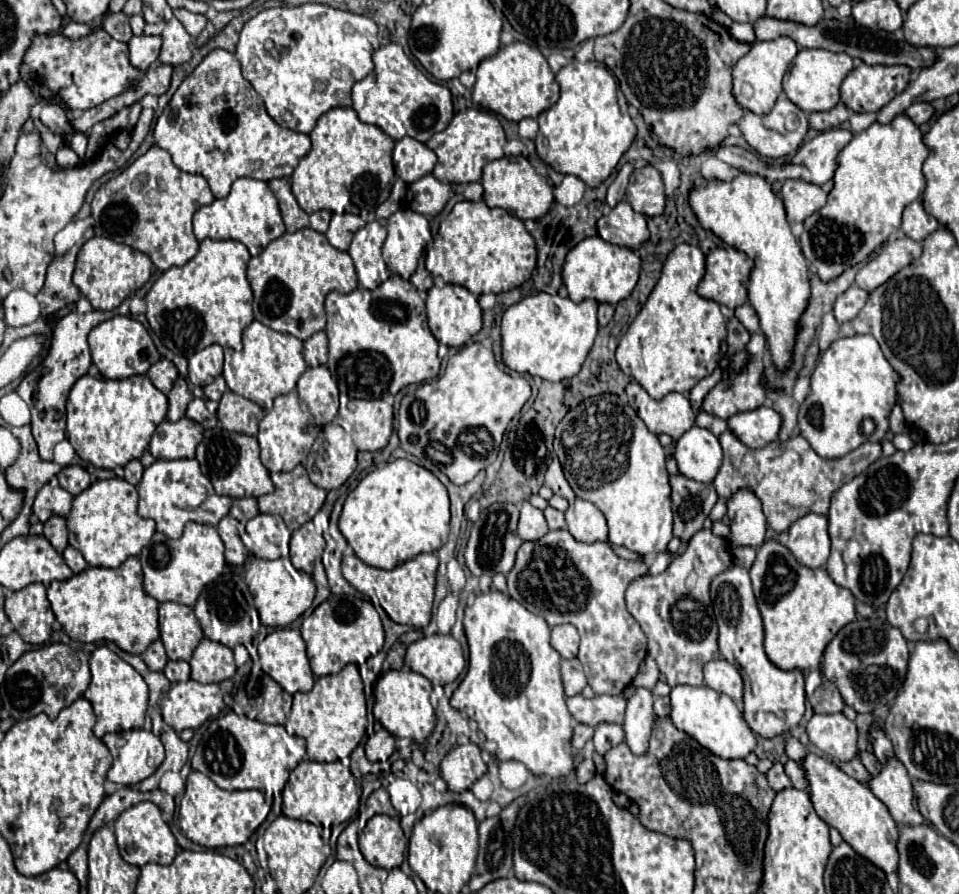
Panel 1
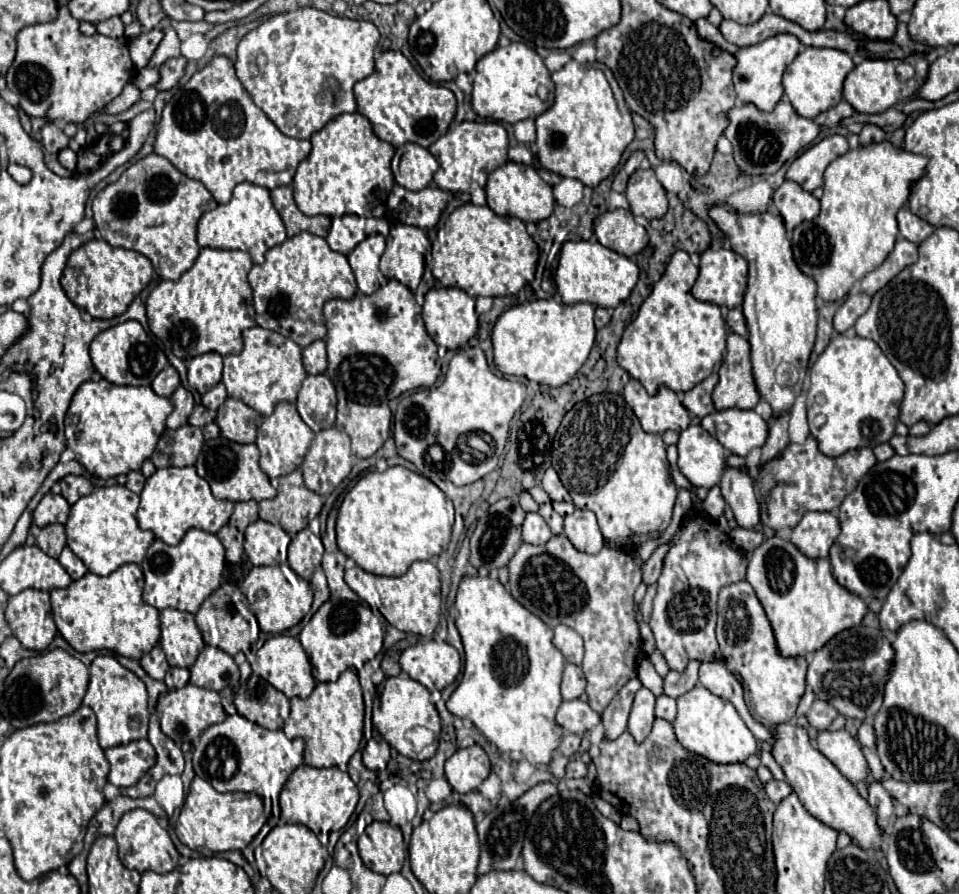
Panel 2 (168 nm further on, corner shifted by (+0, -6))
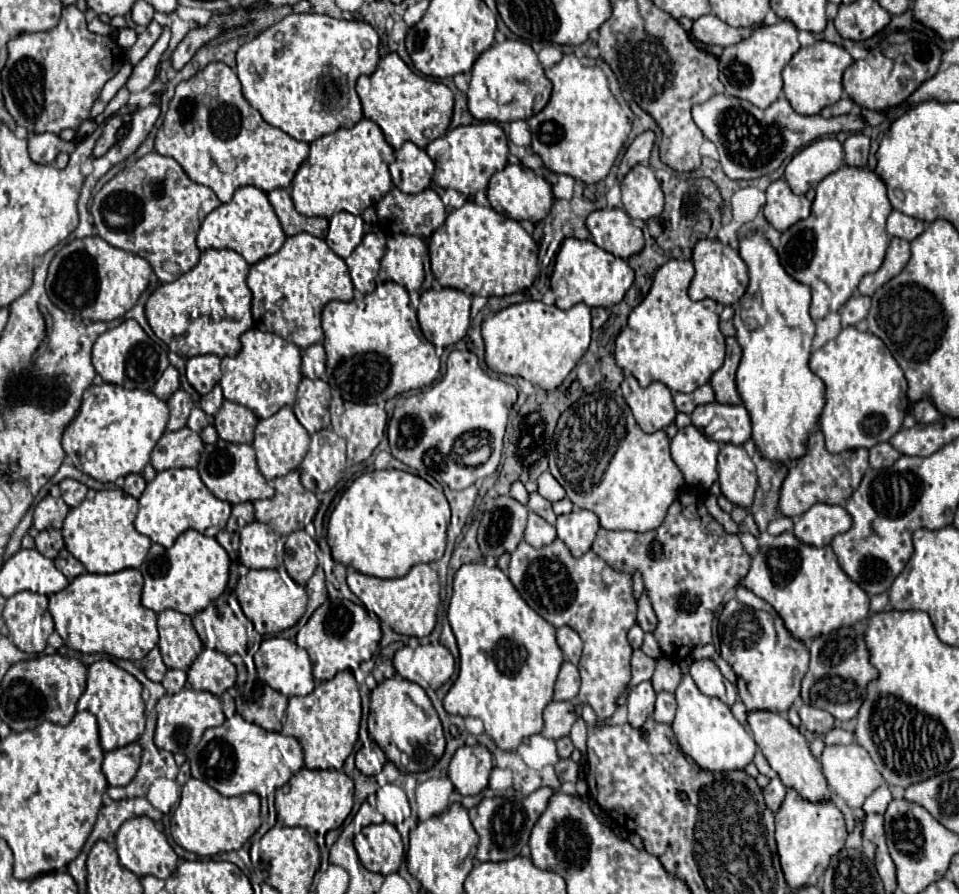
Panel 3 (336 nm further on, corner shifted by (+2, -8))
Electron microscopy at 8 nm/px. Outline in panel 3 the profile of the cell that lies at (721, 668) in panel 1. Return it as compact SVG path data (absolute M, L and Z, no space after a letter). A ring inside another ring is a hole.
M712 659L694 661L690 665L690 675L692 675L696 687L704 695L712 695L712 697L718 697L720 701L724 701L726 705L734 705L738 689L722 677L720 669L716 667L716 663Z

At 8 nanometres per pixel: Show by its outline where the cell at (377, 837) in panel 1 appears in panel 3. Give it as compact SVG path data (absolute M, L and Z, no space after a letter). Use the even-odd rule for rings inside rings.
M392 823L368 825L354 838L354 847L368 871L388 875L398 871L404 859L404 845Z

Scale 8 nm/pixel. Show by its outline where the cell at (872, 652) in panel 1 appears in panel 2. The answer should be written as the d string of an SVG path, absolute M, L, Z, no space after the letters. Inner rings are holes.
M866 625L852 627L832 637L822 649L812 655L806 683L818 699L834 705L844 717L866 719L880 711L880 705L884 701L884 681L888 681L892 657L892 643L880 633L880 629L872 629Z

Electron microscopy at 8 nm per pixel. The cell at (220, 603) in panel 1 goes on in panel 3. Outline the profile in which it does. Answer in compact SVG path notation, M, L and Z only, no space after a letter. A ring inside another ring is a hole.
M225 591L218 599L214 599L204 611L200 611L192 617L192 623L194 623L194 629L206 647L222 651L228 657L235 654L240 655L246 661L246 657L254 656L258 651L263 637L244 615L237 598L228 594L234 594L234 592Z

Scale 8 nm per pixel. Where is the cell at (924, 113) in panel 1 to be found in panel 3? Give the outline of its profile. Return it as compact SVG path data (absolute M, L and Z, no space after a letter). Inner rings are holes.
M724 93L712 95L708 101L694 105L692 107L692 119L698 125L698 129L704 133L704 137L710 139L718 147L718 155L720 155L718 161L720 161L724 173L730 179L746 179L746 181L762 177L762 175L768 175L768 173L774 173L782 165L784 159L792 157L796 151L800 151L802 147L806 147L814 139L830 137L830 135L836 135L840 131L862 131L862 129L868 127L862 121L862 117L860 117L858 105L848 115L824 119L822 115L800 115L800 113L796 113L786 97L776 99L768 109L758 109L750 101L744 101L744 99L738 99L738 97L730 97L730 95L724 95Z

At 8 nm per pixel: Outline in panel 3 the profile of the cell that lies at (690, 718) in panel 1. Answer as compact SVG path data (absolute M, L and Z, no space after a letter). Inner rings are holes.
M688 673L682 675L682 681L676 689L678 711L672 723L672 731L680 749L692 757L702 769L708 771L732 771L744 769L756 753L756 743L744 725L732 715L730 707L718 697L708 697L698 691L696 683Z

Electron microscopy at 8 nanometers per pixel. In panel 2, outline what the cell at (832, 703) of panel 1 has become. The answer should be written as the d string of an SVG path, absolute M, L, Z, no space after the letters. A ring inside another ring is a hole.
M816 699L806 717L808 717L810 725L820 731L820 729L826 729L836 719L836 715L838 715L838 711L832 705L828 705L828 701Z

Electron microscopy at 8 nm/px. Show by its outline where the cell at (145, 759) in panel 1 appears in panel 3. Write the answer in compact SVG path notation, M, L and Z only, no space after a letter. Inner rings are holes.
M130 743L126 747L108 751L104 755L104 763L102 763L102 771L108 779L108 783L110 785L130 783L130 779L134 779L134 775L138 771L140 755L142 755L142 747L138 743Z

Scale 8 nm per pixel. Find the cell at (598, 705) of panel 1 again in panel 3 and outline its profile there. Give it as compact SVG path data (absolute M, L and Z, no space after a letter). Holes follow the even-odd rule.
M550 701L544 709L544 729L540 735L550 739L566 737L574 721L576 721L576 713L572 701L562 701L562 703Z

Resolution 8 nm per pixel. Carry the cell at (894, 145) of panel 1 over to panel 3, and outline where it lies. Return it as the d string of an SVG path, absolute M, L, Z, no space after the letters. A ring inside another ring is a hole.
M844 165L842 169L824 177L818 183L810 217L794 223L790 229L786 229L780 235L780 245L776 247L780 263L792 279L796 279L798 283L804 283L812 289L810 315L814 321L826 317L832 311L838 311L850 299L850 295L856 291L860 279L866 273L878 271L878 267L884 261L886 247L888 247L886 219L888 219L890 211L892 211L892 205L886 197L886 185L882 183L882 179L876 173L868 171L868 169Z

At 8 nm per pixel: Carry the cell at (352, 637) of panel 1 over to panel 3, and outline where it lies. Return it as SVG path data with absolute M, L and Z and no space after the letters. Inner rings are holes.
M326 601L312 613L308 623L298 631L296 643L308 651L314 679L328 681L338 671L355 670L362 661L372 657L380 643L380 623L378 619L366 613L365 607L360 607L352 601Z

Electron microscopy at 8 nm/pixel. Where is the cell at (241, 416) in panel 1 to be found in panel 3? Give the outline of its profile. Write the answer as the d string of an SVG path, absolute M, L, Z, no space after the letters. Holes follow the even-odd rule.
M224 401L220 411L214 415L214 427L220 439L230 443L252 443L256 429L256 415L238 403Z

